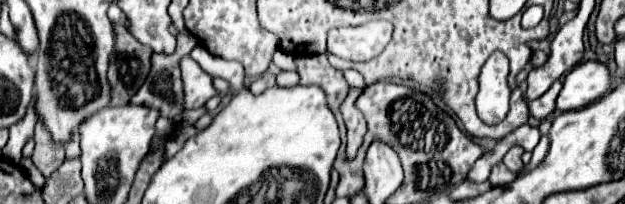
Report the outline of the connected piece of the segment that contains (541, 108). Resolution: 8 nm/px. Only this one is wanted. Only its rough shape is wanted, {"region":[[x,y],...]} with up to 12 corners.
{"region":[[561,82],[541,98],[529,102],[529,110],[535,118],[545,118],[555,110],[555,102]]}

